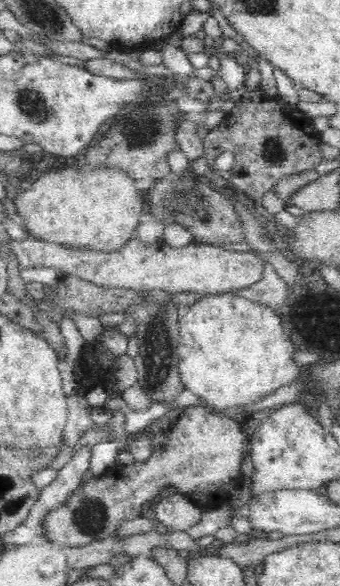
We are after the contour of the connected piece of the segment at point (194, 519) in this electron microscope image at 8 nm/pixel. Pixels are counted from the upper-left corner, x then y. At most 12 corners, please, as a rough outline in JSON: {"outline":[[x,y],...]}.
{"outline":[[174,494],[154,509],[170,531],[189,531],[203,515],[190,495]]}

